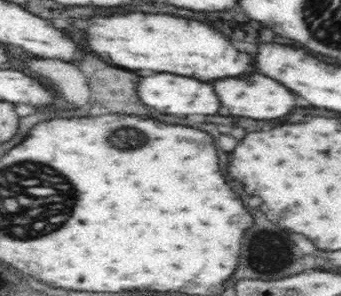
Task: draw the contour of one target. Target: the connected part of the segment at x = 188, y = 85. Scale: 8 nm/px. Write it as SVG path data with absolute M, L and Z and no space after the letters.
M151 73L135 83L135 93L141 103L163 115L215 115L219 111L219 107L215 107L215 93L211 91L211 87L189 77Z

